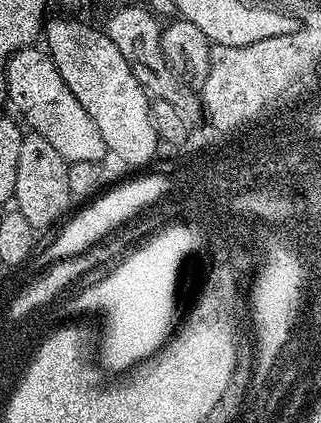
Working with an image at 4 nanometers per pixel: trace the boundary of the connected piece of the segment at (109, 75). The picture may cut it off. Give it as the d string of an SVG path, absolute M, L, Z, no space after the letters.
M65 16L52 20L43 28L43 40L49 43L47 51L67 90L79 98L79 106L83 106L83 110L91 114L91 122L99 126L106 149L133 168L148 165L159 152L159 128L151 108L149 112L151 97L135 78L131 66L127 66L127 58L119 54L119 46L115 46L100 27L92 28L81 20L68 20Z

